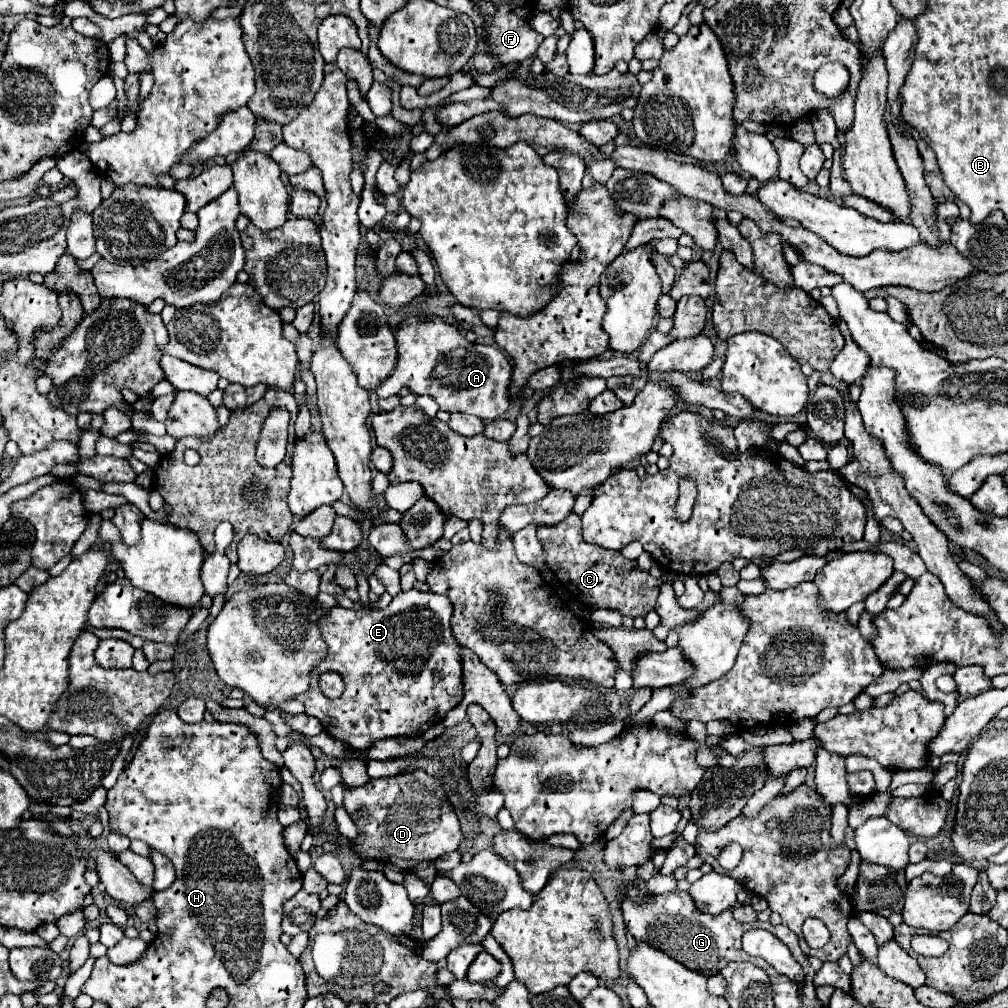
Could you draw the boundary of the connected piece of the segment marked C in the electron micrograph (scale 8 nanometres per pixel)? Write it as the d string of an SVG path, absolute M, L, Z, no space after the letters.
M577 514L563 520L557 526L541 526L539 540L547 566L557 578L567 584L567 590L591 610L617 610L623 616L645 616L655 608L659 596L659 580L649 572L637 568L637 560L627 560L617 550L605 550L595 544L587 544L581 536L581 518Z

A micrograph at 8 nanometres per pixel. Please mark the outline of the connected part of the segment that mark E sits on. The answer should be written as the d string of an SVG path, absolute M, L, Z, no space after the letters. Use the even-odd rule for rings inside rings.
M399 592L387 608L371 610L349 610L341 606L329 608L319 618L319 632L329 646L327 656L313 668L309 690L297 694L295 700L305 704L305 714L321 720L323 730L337 740L347 742L349 746L363 750L369 748L379 738L391 736L421 736L433 724L441 724L445 714L455 708L463 698L463 658L461 646L451 630L451 612L453 604L447 596L433 592ZM325 670L335 670L345 680L345 692L337 700L329 700L321 694L317 680Z

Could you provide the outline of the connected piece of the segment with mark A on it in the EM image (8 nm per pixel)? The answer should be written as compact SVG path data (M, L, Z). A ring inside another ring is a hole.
M419 314L419 316L409 316L405 318L397 332L397 350L399 350L399 364L395 372L379 386L379 396L393 396L399 392L399 388L409 386L411 392L415 394L429 394L437 400L441 410L447 412L465 412L479 416L481 420L497 420L505 414L505 410L511 404L511 394L509 394L509 384L513 376L513 362L495 346L485 346L477 342L467 342L461 332L449 324L441 316L433 314Z

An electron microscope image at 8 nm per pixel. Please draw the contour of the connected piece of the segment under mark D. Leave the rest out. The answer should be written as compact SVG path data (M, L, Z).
M420 769L407 774L398 774L393 778L369 780L363 788L345 788L345 810L359 828L359 838L353 840L353 848L369 860L395 864L401 870L413 870L415 864L423 860L431 862L457 850L463 838L457 814L451 802L447 800L441 782Z

